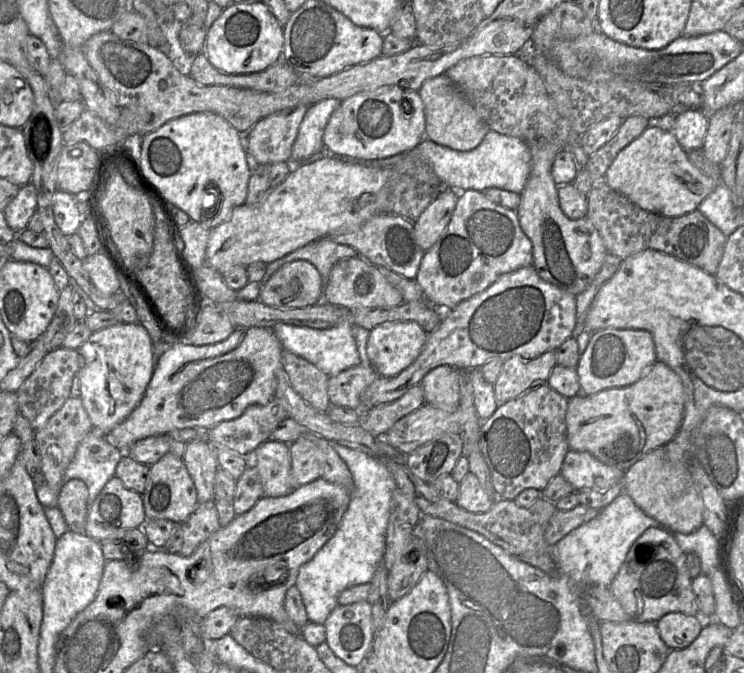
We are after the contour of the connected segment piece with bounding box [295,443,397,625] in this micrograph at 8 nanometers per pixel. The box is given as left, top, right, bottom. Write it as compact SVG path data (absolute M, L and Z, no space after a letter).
M337 443L331 444L353 477L351 500L334 535L299 569L295 583L301 593L308 620L322 625L339 605L339 594L352 586L370 583L379 564L383 562L392 498L397 489L383 462L365 452Z

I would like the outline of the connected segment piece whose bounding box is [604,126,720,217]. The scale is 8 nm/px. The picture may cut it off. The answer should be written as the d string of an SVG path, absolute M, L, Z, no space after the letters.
M648 126L638 138L616 155L604 174L604 180L610 188L643 210L667 217L679 217L697 210L699 204L720 184L690 162L687 152L679 145L671 131L653 126Z

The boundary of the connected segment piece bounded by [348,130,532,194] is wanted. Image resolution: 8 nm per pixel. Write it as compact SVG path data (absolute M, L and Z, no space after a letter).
M489 130L489 132L485 135L485 137L481 141L481 143L475 149L470 150L470 151L452 150L452 149L450 149L448 147L438 145L438 144L432 142L431 140L424 138L414 149L412 149L412 150L410 150L408 152L399 153L399 154L394 155L392 157L388 157L388 158L385 158L385 159L380 159L380 160L352 160L352 159L348 159L348 160L353 161L355 163L363 164L363 165L368 166L368 167L375 167L375 168L380 168L380 169L390 169L393 165L395 165L398 162L401 162L405 157L407 157L407 154L410 153L410 152L415 152L415 153L419 152L420 153L420 155L425 159L425 161L432 167L435 174L439 177L439 179L441 180L441 182L444 185L444 188L452 189L452 190L455 190L455 191L458 191L458 192L463 191L463 190L483 191L483 190L485 190L487 188L498 188L498 189L502 189L502 190L506 190L506 191L521 194L524 187L525 187L525 185L526 185L526 183L527 183L527 180L529 178L529 174L530 174L530 171L531 171L532 156L531 156L531 153L529 151L527 143L525 141L519 139L519 138L503 135L503 134L500 134L500 133L492 131L492 130Z

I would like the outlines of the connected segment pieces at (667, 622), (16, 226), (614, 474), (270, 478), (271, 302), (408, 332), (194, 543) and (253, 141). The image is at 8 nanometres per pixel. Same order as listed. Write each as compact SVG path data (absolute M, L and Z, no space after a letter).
M671 612L655 624L661 639L670 650L683 649L698 637L704 626L704 619L699 615Z
M32 183L20 187L17 196L6 206L3 213L9 227L20 233L37 210L37 192Z
M569 450L560 475L575 491L604 491L623 482L625 472L606 465L589 452Z
M268 440L262 443L254 452L250 459L252 464L257 468L262 486L263 496L266 497L280 497L291 493L299 486L294 485L294 479L291 474L291 456L290 444L280 441Z
M297 260L287 263L279 268L270 279L264 284L260 284L260 294L258 300L262 303L276 308L305 308L313 306L323 299L324 280L318 270L309 262Z
M414 321L386 322L369 330L366 351L372 367L383 377L398 375L421 353L428 333Z
M215 501L199 504L197 509L180 525L183 533L181 556L190 556L210 535L220 529Z
M298 105L269 115L247 132L246 154L258 165L288 162L300 124L311 105Z

